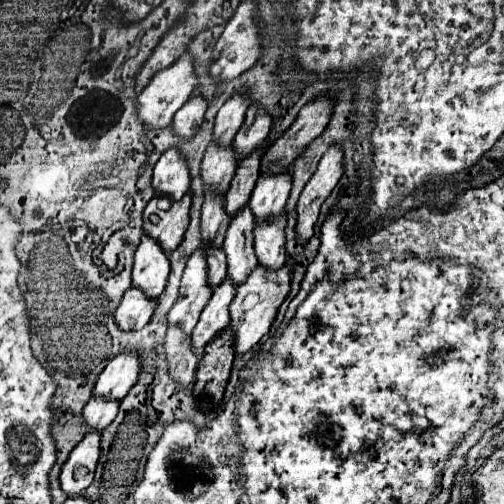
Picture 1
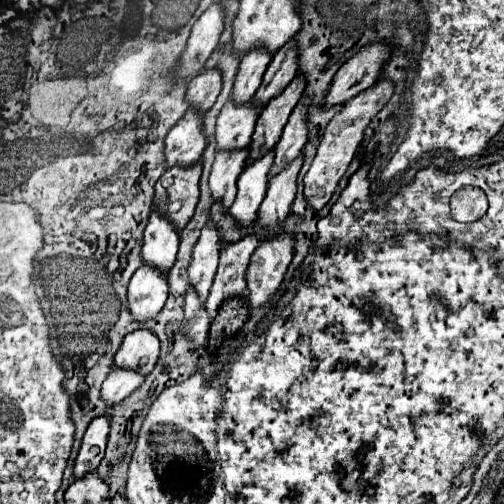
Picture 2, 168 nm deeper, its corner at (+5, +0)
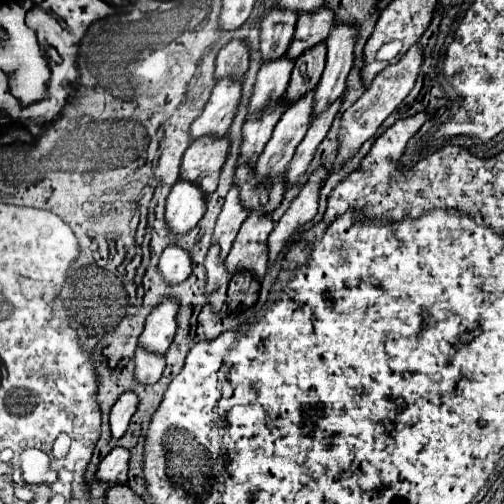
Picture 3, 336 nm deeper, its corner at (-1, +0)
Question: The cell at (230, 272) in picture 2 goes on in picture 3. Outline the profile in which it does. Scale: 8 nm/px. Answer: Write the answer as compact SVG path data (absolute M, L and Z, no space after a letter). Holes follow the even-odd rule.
M253 211L241 225L231 253L225 259L229 273L235 269L251 269L263 277L267 273L267 237L273 231L273 221L263 211Z

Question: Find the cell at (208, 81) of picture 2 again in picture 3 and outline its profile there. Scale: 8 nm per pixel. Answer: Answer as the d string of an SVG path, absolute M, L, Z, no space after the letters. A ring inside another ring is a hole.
M231 39L221 47L217 55L217 79L223 77L243 77L249 67L249 45L243 39Z

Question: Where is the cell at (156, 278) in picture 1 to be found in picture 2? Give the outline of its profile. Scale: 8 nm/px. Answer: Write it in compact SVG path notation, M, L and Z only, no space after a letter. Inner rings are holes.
M153 211L143 235L143 247L141 247L143 263L165 273L173 267L177 247L179 247L179 233L173 229L173 225L167 221L163 213Z

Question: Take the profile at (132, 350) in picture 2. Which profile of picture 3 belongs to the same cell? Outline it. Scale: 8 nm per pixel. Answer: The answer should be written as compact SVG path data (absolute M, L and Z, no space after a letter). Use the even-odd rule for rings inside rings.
M171 295L163 297L145 321L145 331L139 337L139 345L153 353L165 355L177 333L177 311L179 301Z

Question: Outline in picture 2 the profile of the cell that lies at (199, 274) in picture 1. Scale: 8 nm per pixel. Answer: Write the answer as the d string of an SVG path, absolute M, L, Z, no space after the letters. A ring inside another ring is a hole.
M209 221L207 227L201 229L201 237L193 249L191 263L187 269L189 287L195 289L195 293L199 295L199 301L205 301L209 297L209 289L217 271L217 259L221 249L219 241L221 241L221 235Z

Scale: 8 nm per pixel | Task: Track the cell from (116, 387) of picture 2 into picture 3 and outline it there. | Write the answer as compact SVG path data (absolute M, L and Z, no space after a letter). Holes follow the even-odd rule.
M137 347L135 351L135 377L137 381L145 383L145 385L151 385L151 383L157 383L163 369L165 369L165 355L159 355L159 353L153 353L153 351L147 351L143 347Z

